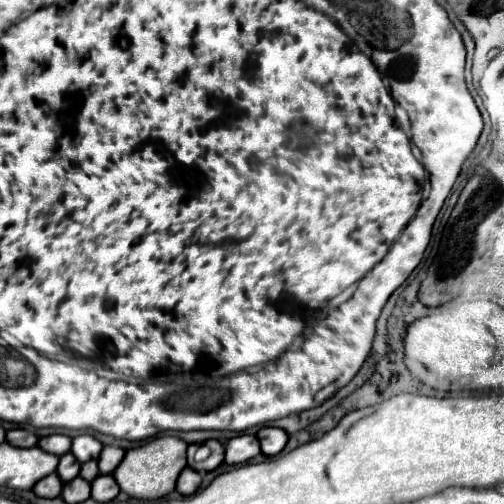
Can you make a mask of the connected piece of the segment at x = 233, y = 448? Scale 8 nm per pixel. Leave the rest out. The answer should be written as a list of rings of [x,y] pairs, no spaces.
[[[238,435],[228,441],[226,445],[226,463],[228,465],[242,465],[254,459],[260,453],[260,443],[254,435]]]

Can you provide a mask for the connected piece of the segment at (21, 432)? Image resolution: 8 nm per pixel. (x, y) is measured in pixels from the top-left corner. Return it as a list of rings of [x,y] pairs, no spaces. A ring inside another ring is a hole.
[[[12,429],[6,433],[6,441],[14,447],[36,447],[38,437],[26,429]]]

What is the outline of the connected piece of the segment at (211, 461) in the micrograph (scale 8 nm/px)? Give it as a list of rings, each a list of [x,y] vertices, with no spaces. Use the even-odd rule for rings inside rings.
[[[206,441],[206,445],[212,449],[212,455],[206,459],[206,461],[202,461],[202,463],[196,463],[194,461],[194,453],[196,453],[196,449],[198,449],[198,445],[190,445],[188,447],[188,467],[192,467],[194,471],[204,471],[204,473],[208,473],[208,471],[214,471],[222,461],[224,461],[224,447],[218,443],[218,441]]]

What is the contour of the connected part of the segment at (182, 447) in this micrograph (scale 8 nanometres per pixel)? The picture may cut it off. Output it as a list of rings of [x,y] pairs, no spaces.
[[[164,435],[164,437],[156,437],[148,443],[144,443],[142,447],[126,451],[124,461],[114,471],[116,483],[120,485],[120,489],[124,493],[128,493],[134,499],[154,501],[154,499],[166,497],[168,493],[174,491],[176,479],[182,473],[182,469],[186,467],[186,447],[188,445],[182,439],[172,437],[172,435]]]

